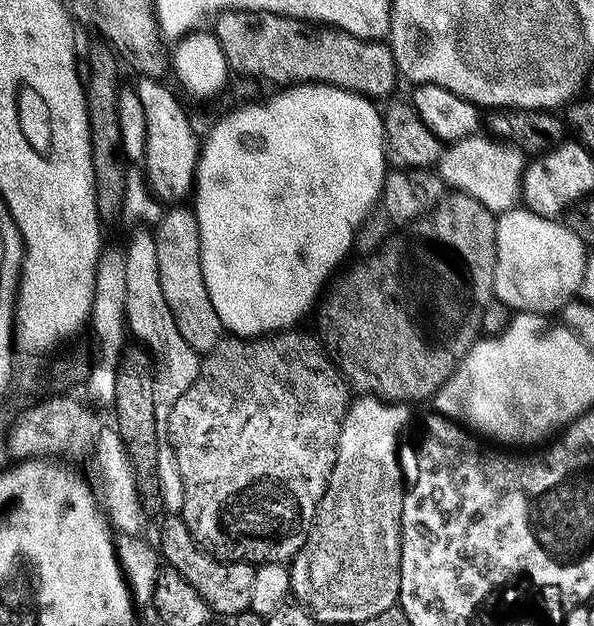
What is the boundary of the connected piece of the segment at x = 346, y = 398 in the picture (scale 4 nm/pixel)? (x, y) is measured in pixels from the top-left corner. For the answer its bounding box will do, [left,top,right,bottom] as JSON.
[169,330,353,566]

